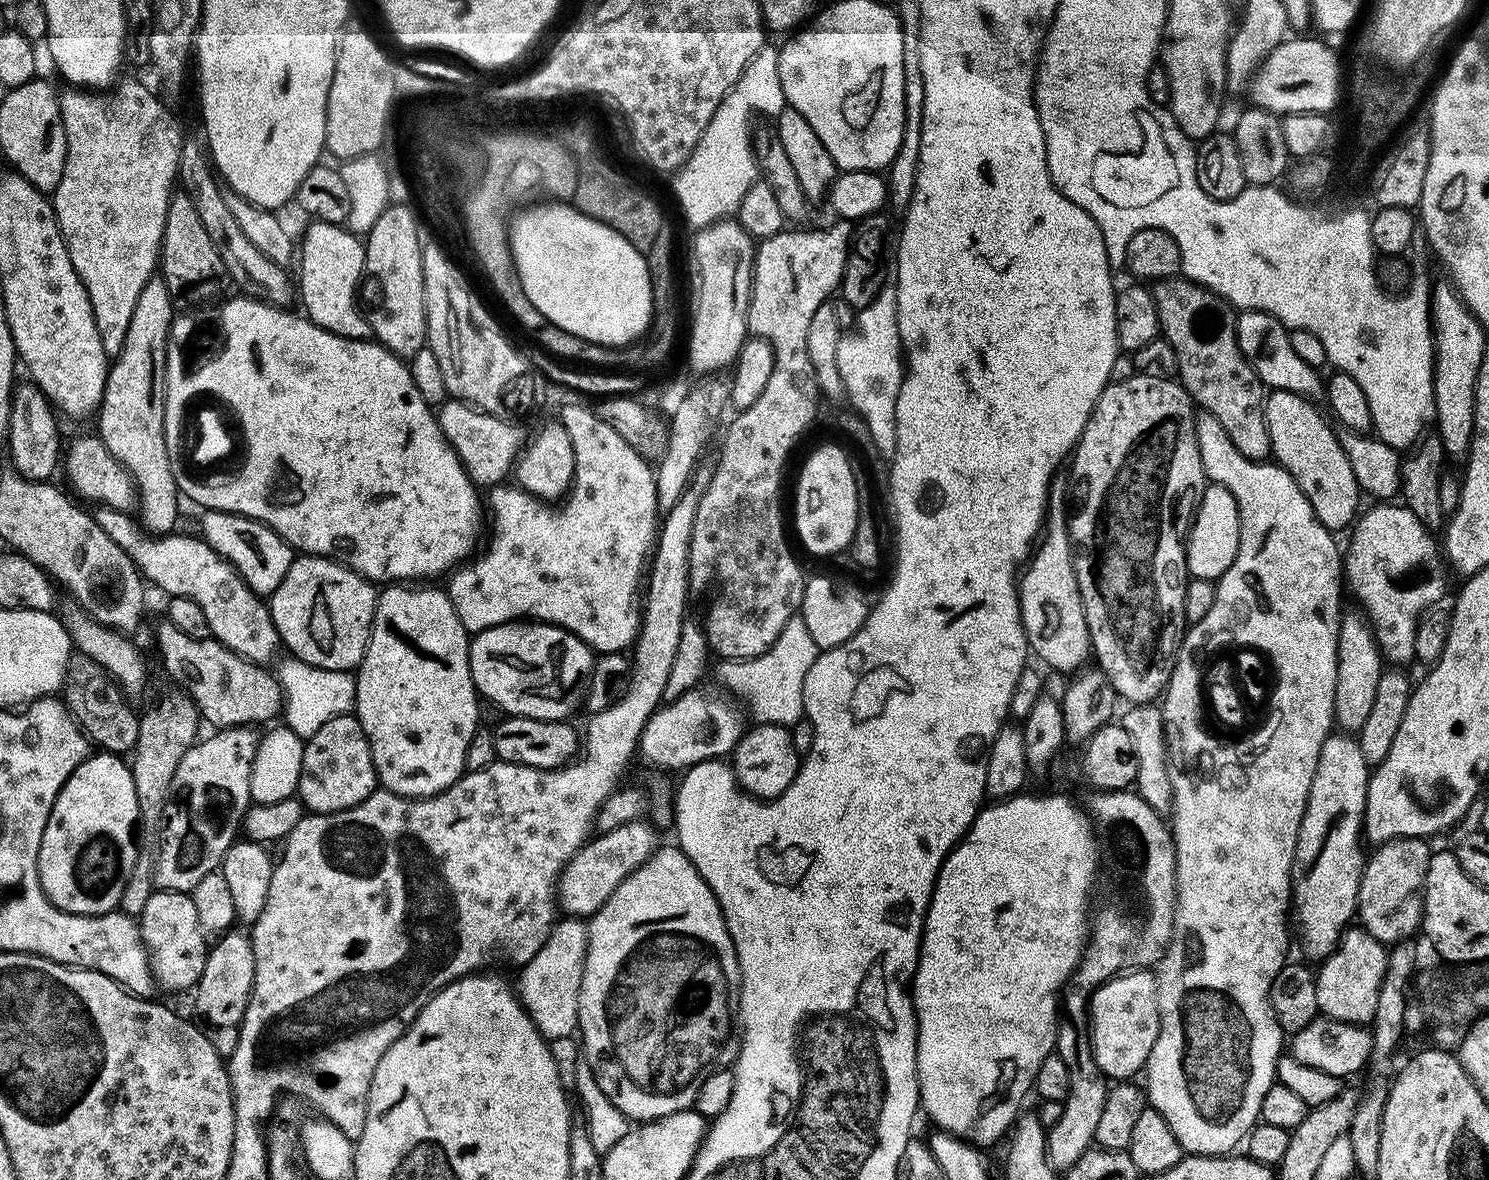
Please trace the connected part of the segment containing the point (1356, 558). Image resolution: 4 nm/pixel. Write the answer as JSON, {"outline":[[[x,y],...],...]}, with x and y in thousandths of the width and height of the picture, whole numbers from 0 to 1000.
{"outline":[[[924,425],[922,428],[919,434],[914,433],[907,445],[905,468],[904,464],[901,471],[901,488],[905,501],[906,498],[911,504],[915,521],[921,530],[927,557],[933,564],[943,564],[940,563],[946,558],[948,560],[951,554],[952,526],[967,508],[966,500],[962,496],[962,492],[967,488],[966,483],[962,481],[964,461],[962,458],[962,452],[950,439],[946,431],[938,425]]]}

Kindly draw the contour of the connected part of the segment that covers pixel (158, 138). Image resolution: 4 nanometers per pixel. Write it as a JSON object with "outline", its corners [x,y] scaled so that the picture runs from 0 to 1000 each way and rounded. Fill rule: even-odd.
{"outline":[[[81,67],[72,80],[65,80],[62,76],[46,76],[48,78],[41,77],[40,79],[42,107],[44,114],[44,137],[42,144],[42,154],[39,154],[37,164],[34,169],[35,175],[38,177],[38,190],[40,192],[40,197],[44,205],[47,222],[50,225],[52,236],[56,241],[56,245],[60,254],[63,273],[66,278],[66,286],[69,286],[70,299],[73,303],[77,303],[82,297],[82,290],[85,286],[85,276],[87,276],[87,266],[90,266],[90,256],[93,256],[93,249],[95,247],[95,242],[105,228],[107,203],[110,200],[113,173],[117,165],[117,157],[120,153],[118,145],[122,131],[122,124],[125,118],[125,113],[121,109],[118,97],[98,72],[93,71],[91,68],[83,68]]]}

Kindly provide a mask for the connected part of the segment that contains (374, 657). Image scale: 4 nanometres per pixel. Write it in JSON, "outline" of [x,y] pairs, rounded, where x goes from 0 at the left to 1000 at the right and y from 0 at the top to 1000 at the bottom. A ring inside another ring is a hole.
{"outline":[[[266,493],[263,497],[259,497],[257,501],[253,504],[253,507],[253,519],[250,525],[250,540],[247,542],[247,550],[244,555],[244,559],[242,563],[240,569],[238,570],[239,574],[239,598],[238,601],[238,606],[241,610],[243,619],[247,623],[247,628],[248,629],[248,636],[250,636],[250,642],[251,642],[251,649],[253,650],[253,660],[260,670],[267,673],[268,675],[273,675],[275,676],[284,676],[285,675],[293,675],[295,671],[299,671],[306,661],[309,660],[312,657],[313,652],[312,647],[313,646],[313,632],[316,632],[316,625],[318,625],[320,618],[321,616],[321,611],[320,609],[322,607],[322,600],[320,597],[321,594],[321,587],[320,586],[320,579],[317,577],[317,569],[316,568],[316,561],[314,560],[314,551],[316,548],[316,536],[312,533],[310,527],[308,524],[308,520],[305,517],[305,514],[302,510],[300,501],[298,497],[296,498],[279,498],[282,497],[275,497],[271,493]]]}

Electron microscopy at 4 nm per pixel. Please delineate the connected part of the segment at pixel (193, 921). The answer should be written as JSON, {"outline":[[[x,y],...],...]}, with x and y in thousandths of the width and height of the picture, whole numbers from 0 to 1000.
{"outline":[[[109,754],[103,756],[101,764],[98,764],[98,771],[95,771],[93,777],[93,782],[94,794],[99,805],[99,814],[102,816],[103,828],[113,837],[131,838],[138,819],[141,797],[133,781],[128,758]]]}

